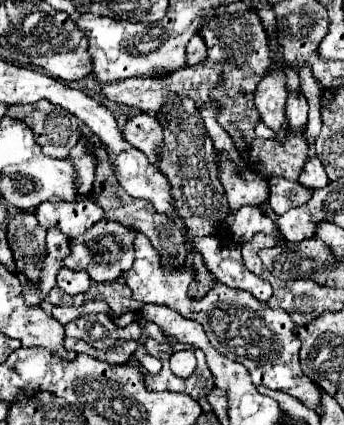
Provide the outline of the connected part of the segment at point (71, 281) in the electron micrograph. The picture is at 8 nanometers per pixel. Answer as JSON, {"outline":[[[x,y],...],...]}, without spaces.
{"outline":[[[61,268],[57,274],[57,286],[67,294],[81,294],[91,288],[91,278],[85,272]]]}

